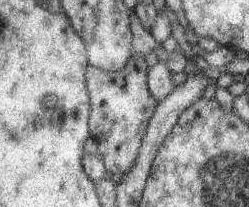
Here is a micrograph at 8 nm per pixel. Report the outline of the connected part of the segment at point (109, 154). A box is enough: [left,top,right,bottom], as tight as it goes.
[87,52,158,185]

